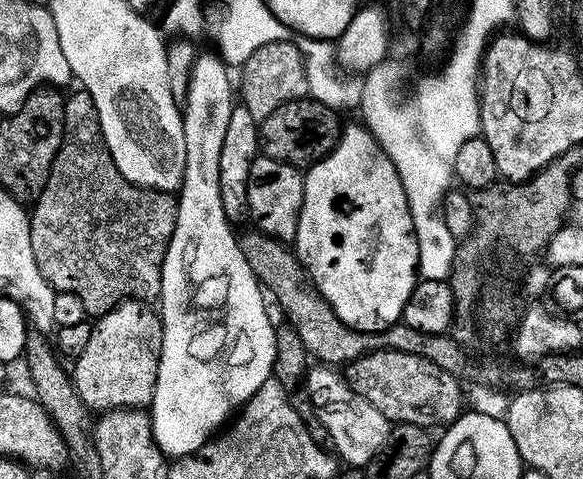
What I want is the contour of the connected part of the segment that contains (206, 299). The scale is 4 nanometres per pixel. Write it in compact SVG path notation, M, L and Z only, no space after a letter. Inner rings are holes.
M196 54L191 76L188 79L187 96L181 104L183 128L185 129L185 173L183 174L183 184L179 186L177 192L179 204L177 225L173 229L173 237L169 241L169 249L165 253L163 272L161 273L161 293L157 300L157 310L163 320L163 344L159 354L157 385L149 404L153 437L159 448L163 450L164 455L168 457L191 455L197 449L201 449L242 408L243 404L249 401L249 397L253 397L253 393L257 393L257 389L261 389L261 385L265 385L265 381L272 378L274 371L271 370L276 370L277 367L275 362L275 330L277 327L275 323L271 324L271 315L267 312L268 300L265 298L264 288L253 273L253 269L249 269L249 261L245 261L245 253L241 253L236 232L231 232L234 231L233 225L225 217L225 209L221 209L221 185L217 185L217 172L221 163L221 144L225 141L225 129L229 129L229 113L233 106L233 100L231 100L231 95L233 99L233 79L227 76L227 72L229 72L229 67L218 54Z

